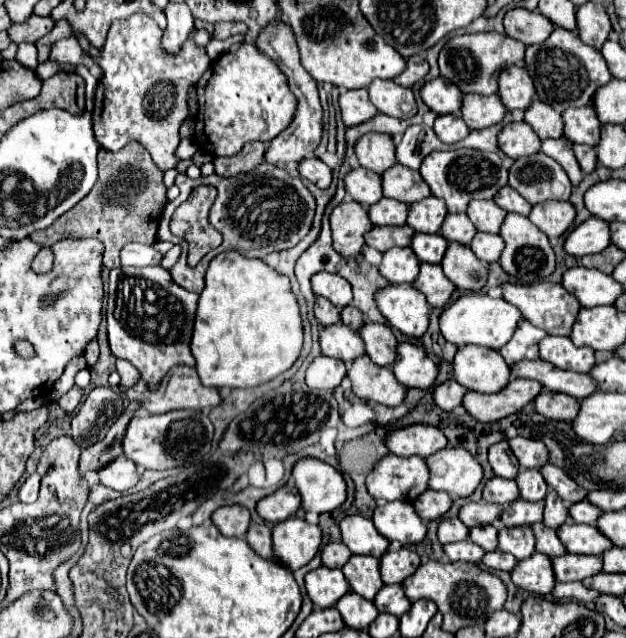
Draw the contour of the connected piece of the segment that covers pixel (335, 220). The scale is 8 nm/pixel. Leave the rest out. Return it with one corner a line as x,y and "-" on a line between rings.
342,201
330,215
330,227
336,253
340,253
346,261
354,261
362,253
364,233
368,233
374,225
368,219
364,205
356,201

